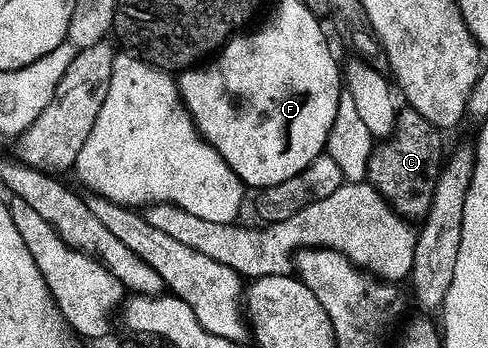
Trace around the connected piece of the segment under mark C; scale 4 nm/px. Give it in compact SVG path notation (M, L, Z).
M400 109L395 118L395 130L390 138L382 139L372 149L367 165L366 181L384 198L390 207L406 220L422 220L430 207L431 197L438 182L439 171L445 161L440 127L433 125L421 112Z

